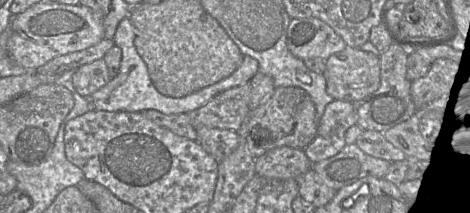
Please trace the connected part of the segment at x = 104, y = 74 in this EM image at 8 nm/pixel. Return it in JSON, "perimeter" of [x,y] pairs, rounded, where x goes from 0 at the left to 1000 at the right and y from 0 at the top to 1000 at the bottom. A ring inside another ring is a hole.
{"perimeter":[[[219,272],[166,315],[153,357],[160,423],[183,460],[223,404],[234,376],[230,315]]]}

